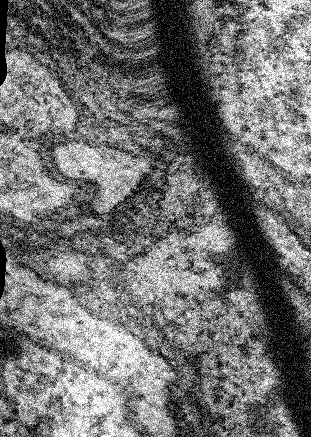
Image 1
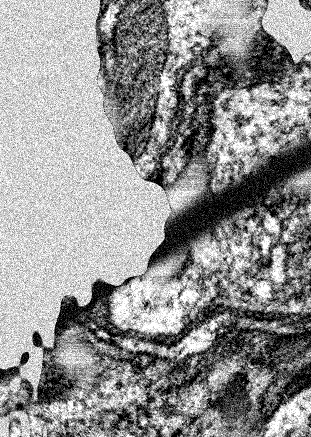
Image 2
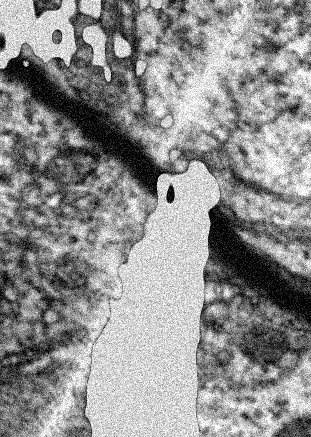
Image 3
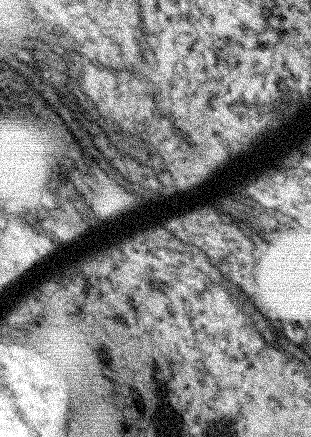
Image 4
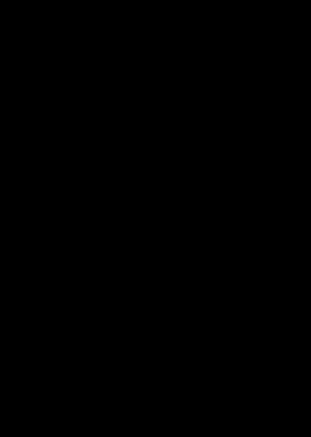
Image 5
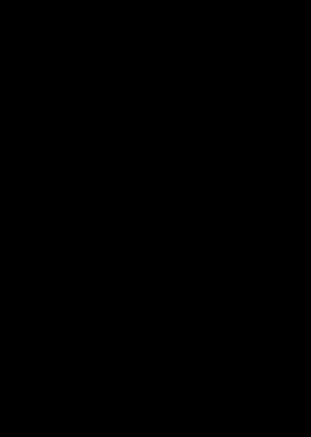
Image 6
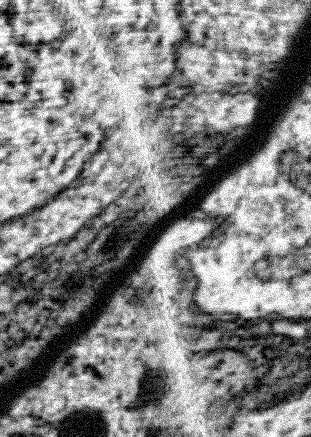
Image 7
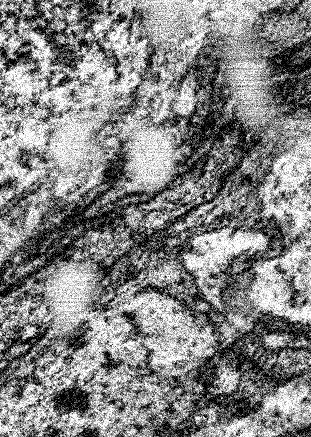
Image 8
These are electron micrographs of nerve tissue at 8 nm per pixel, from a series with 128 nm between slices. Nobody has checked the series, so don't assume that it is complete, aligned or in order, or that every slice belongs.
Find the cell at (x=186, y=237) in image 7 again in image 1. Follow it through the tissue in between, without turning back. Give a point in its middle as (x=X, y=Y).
(x=119, y=173)

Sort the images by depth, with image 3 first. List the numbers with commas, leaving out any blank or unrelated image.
3, 2, 7, 4, 8, 1

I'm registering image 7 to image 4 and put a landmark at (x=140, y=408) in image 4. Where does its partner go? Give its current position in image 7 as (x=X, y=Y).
(x=126, y=422)

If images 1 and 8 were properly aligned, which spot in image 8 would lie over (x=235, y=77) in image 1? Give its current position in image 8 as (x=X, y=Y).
(x=60, y=109)

